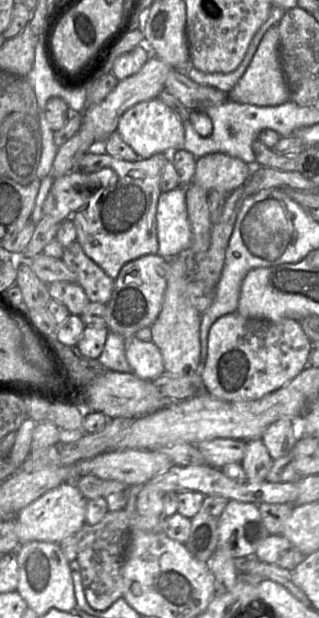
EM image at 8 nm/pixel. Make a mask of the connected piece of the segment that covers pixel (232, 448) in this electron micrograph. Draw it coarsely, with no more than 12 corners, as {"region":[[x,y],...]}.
{"region":[[215,438],[196,444],[206,463],[241,463],[246,441]]}

